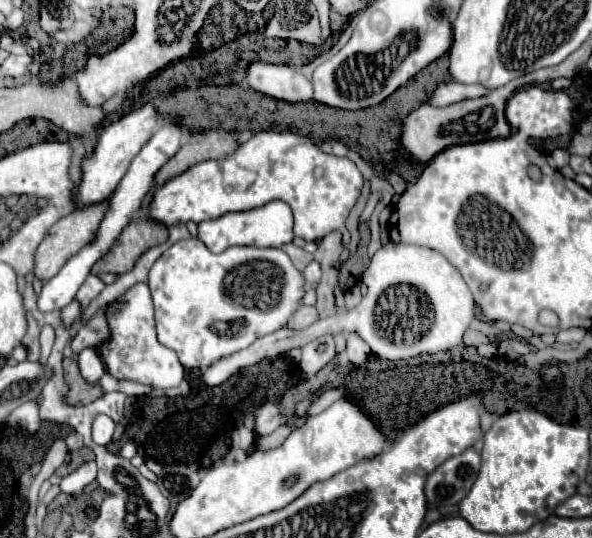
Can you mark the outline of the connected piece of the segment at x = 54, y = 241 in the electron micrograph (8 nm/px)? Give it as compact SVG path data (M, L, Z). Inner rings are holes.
M93 205L93 209L77 209L71 215L57 221L39 243L35 251L35 279L49 279L65 261L93 237L97 221L101 221L101 209L105 205Z

